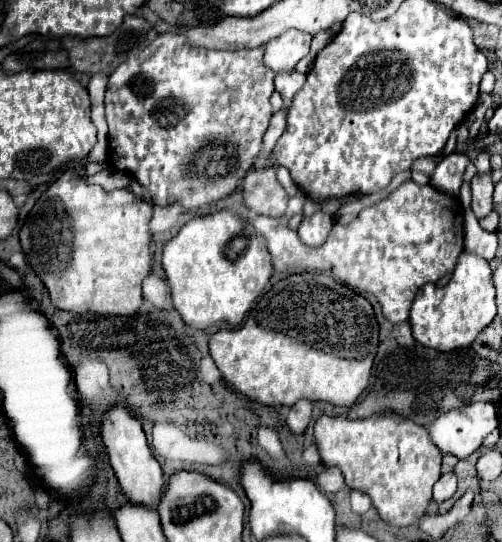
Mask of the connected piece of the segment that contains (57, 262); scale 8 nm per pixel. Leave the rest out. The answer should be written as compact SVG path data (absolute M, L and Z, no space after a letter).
M66 170L34 204L26 224L20 230L20 242L30 266L42 278L56 308L74 314L134 314L142 304L142 280L152 272L150 242L152 234L148 222L152 218L152 204L138 198L128 188L106 192L102 186L90 186L74 170Z

